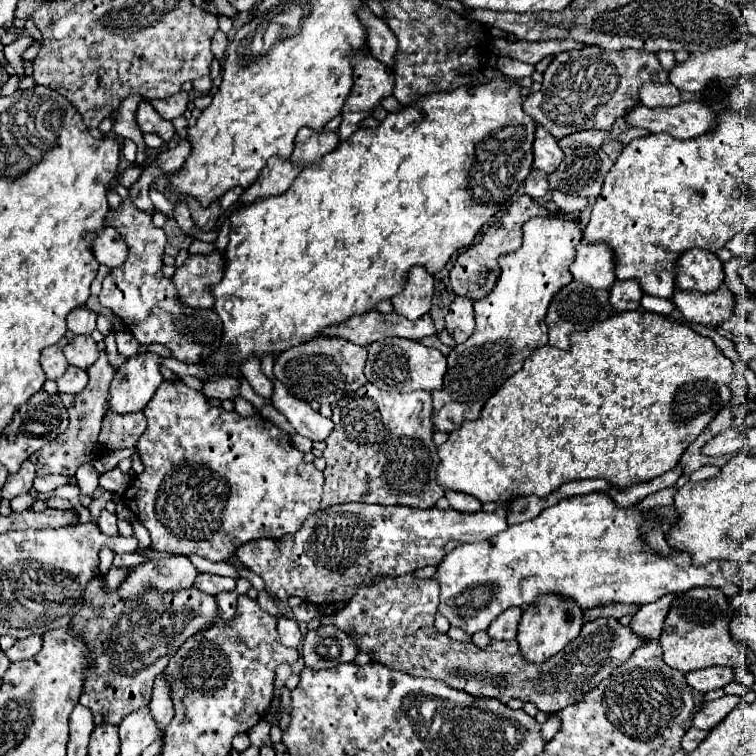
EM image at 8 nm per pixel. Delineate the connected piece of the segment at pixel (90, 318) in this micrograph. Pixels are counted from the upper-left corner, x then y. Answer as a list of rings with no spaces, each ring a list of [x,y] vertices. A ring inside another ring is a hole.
[[[78,307],[68,315],[68,329],[76,335],[90,335],[96,329],[96,313],[88,307]]]

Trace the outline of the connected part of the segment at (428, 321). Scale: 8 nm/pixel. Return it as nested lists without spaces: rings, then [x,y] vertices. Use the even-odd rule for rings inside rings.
[[[370,311],[358,317],[352,317],[344,321],[342,325],[324,329],[322,335],[328,337],[348,337],[348,341],[356,345],[370,345],[380,339],[388,337],[406,337],[406,339],[422,339],[426,335],[436,333],[432,325],[432,317],[428,313],[416,321],[410,321],[406,317],[400,317],[398,313],[380,313]]]

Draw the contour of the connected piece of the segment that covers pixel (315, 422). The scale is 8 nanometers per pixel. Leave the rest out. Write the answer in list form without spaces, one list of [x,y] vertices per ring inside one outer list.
[[[274,379],[272,405],[280,413],[286,415],[286,419],[292,423],[292,427],[296,429],[298,435],[304,435],[304,437],[308,437],[312,441],[324,441],[334,429],[332,419],[322,417],[308,403],[292,397],[278,379]]]

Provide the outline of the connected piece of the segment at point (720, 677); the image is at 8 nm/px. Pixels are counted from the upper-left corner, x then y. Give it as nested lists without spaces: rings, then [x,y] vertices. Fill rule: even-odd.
[[[706,667],[706,669],[686,673],[688,685],[700,693],[720,689],[728,685],[732,679],[734,679],[734,673],[730,667]]]

